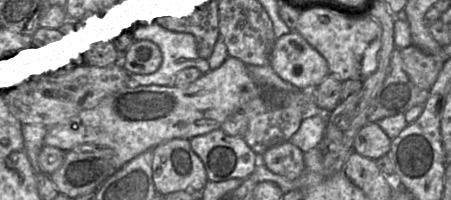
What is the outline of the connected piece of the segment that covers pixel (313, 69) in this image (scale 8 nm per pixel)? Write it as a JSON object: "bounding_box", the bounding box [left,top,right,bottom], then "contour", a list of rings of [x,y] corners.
{"bounding_box":[268,31,329,90],"contour":[[[297,31],[276,38],[268,65],[299,90],[311,90],[329,75],[325,58]]]}

